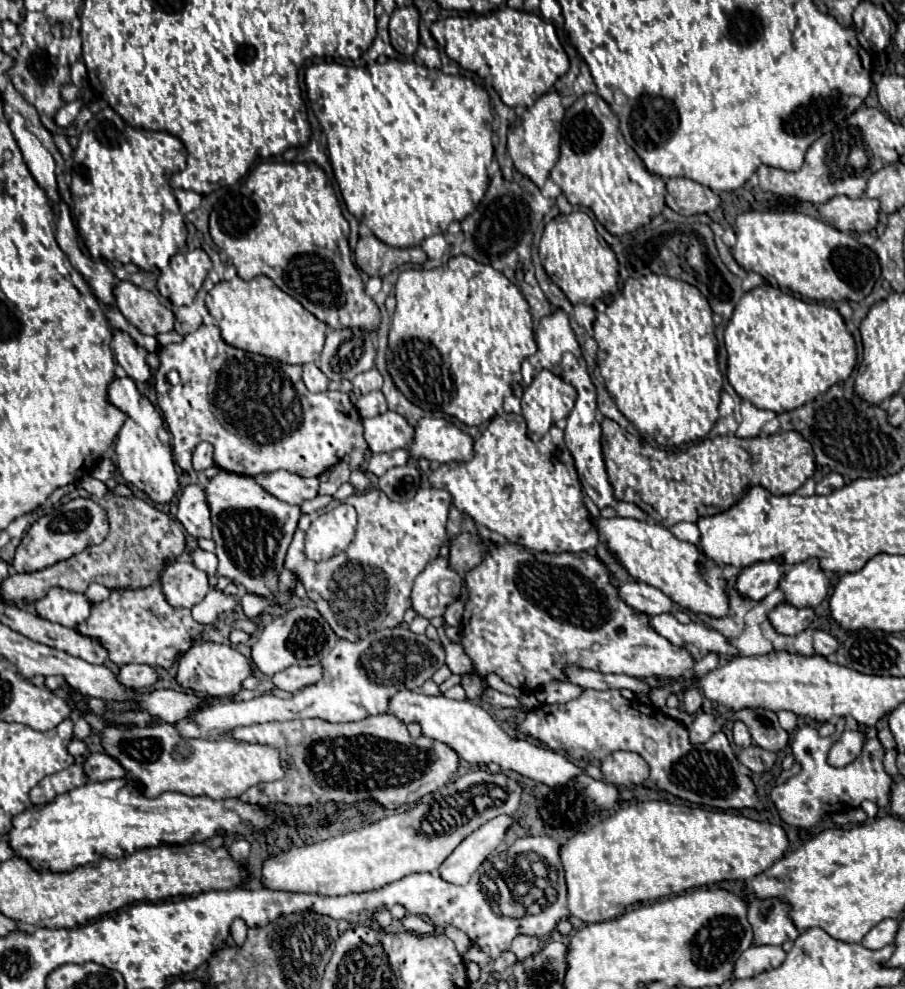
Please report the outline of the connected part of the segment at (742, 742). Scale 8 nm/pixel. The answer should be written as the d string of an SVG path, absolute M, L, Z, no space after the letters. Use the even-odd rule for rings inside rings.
M735 720L733 722L733 740L737 746L745 748L745 746L751 746L753 740L751 740L751 734L747 730L747 726L741 722L741 720Z

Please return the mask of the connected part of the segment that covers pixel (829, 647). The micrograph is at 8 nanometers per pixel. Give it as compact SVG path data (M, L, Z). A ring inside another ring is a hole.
M815 630L813 632L813 648L815 648L817 654L829 656L829 654L833 654L837 650L837 646L839 644L837 644L837 640L831 634L827 634L823 630Z

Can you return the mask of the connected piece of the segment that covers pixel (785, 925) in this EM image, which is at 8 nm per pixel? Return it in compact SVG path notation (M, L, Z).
M751 900L747 912L753 928L753 944L781 946L785 940L795 940L799 930L789 918L789 906L781 900Z

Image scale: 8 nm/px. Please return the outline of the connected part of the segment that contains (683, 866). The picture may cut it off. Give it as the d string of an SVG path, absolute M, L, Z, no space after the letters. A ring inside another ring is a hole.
M659 800L639 802L617 810L605 822L595 824L589 832L575 834L561 846L561 862L569 890L569 912L583 922L603 922L623 914L625 908L635 902L657 900L689 888L711 886L725 880L747 880L781 860L787 846L787 834L779 824L757 822L741 814L721 810L675 806Z

